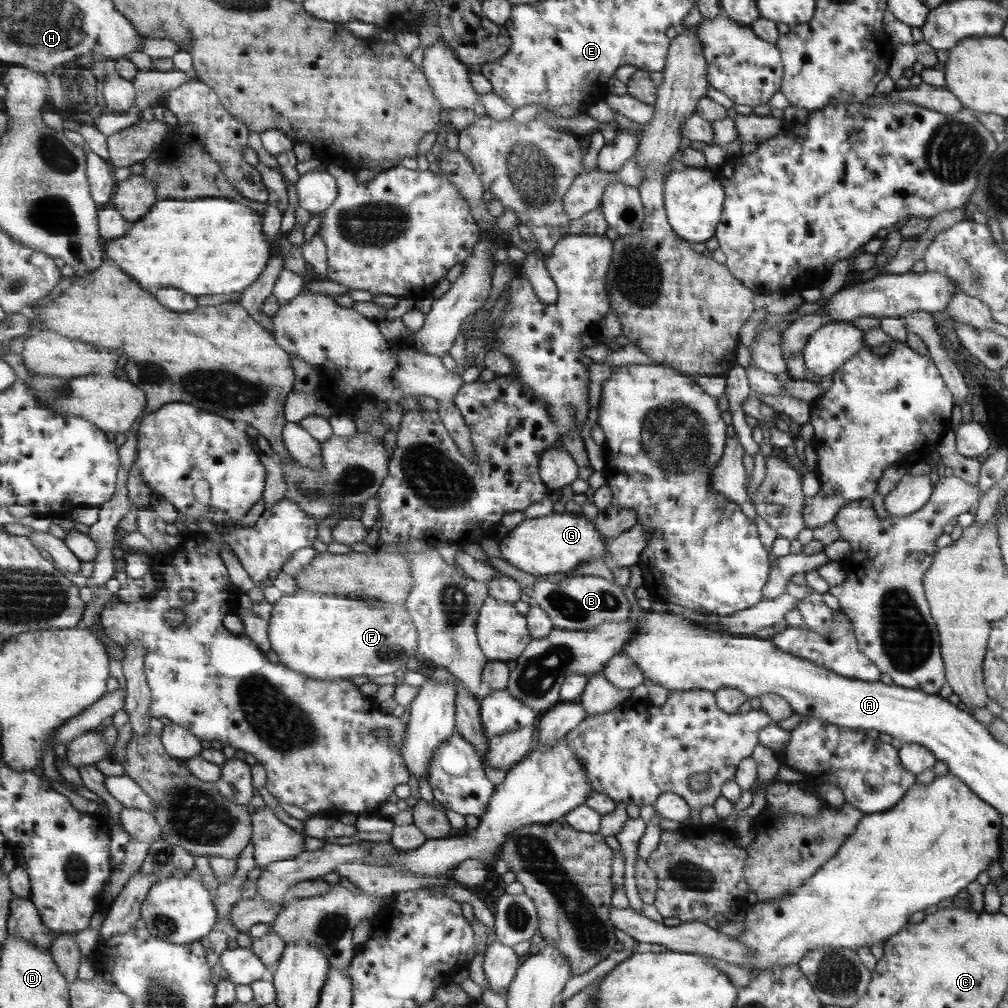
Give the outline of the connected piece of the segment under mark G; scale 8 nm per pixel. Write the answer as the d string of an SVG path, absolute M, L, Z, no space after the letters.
M552 512L541 518L523 519L498 541L499 556L511 566L533 577L571 571L586 561L603 556L606 542L583 514Z

